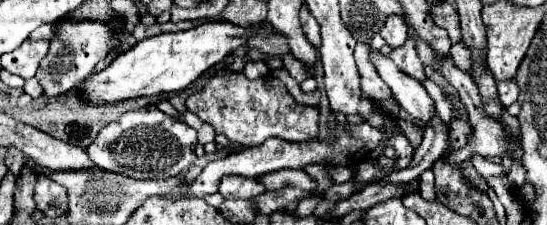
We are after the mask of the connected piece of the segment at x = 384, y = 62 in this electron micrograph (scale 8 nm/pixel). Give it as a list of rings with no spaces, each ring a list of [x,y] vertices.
[[[369,48],[369,58],[371,58],[371,64],[375,66],[377,74],[391,88],[391,92],[393,92],[395,100],[401,104],[401,108],[409,116],[419,118],[421,122],[427,122],[433,116],[435,108],[433,108],[431,96],[425,92],[421,82],[403,74],[389,56],[381,54],[381,50]]]

